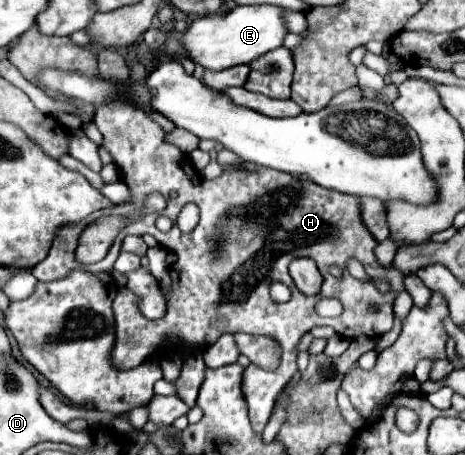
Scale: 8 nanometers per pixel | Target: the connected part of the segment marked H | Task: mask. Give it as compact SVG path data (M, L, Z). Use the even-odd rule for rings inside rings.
M114 103L114 107L98 107L96 115L94 115L94 123L96 127L100 129L100 133L104 135L104 147L110 151L110 155L114 157L114 163L118 165L120 173L122 173L122 181L128 185L128 189L132 191L132 203L126 203L126 205L116 205L116 207L110 207L110 209L102 209L102 211L96 211L94 215L90 215L84 223L78 223L78 225L72 225L72 227L64 227L58 237L54 239L54 245L48 253L48 257L38 263L38 267L32 269L32 275L38 279L38 281L58 281L58 279L64 279L70 271L76 269L76 261L74 261L74 252L76 245L78 245L78 239L82 235L82 231L92 225L94 221L98 221L100 217L106 217L106 215L122 215L122 217L130 217L130 221L126 223L126 227L116 235L110 251L104 259L97 264L93 264L93 273L108 272L113 270L114 263L120 254L120 245L122 245L122 239L126 235L144 235L144 233L150 233L162 247L170 249L176 253L178 257L178 263L174 263L170 267L170 277L172 277L172 287L170 291L162 291L164 297L166 297L166 315L156 319L156 321L150 321L146 319L142 313L140 313L140 307L138 307L138 295L134 295L132 291L128 291L127 287L121 287L117 291L116 298L114 299L114 317L116 317L116 347L114 347L114 359L112 363L118 367L118 369L132 369L132 367L138 367L140 363L148 361L148 357L152 357L152 353L164 353L166 349L170 351L170 343L174 349L178 351L186 351L186 349L192 349L192 351L204 351L208 349L210 345L214 345L218 341L218 337L222 333L250 333L250 335L266 335L266 337L272 337L276 339L280 345L282 345L282 363L276 371L265 371L260 367L256 367L254 364L250 364L243 373L242 378L242 392L246 401L248 401L248 409L250 409L250 423L254 427L254 431L258 431L258 427L264 427L268 417L270 417L270 411L276 403L276 399L280 397L284 385L292 379L292 375L296 373L296 345L300 341L300 337L304 333L308 333L312 327L316 325L330 325L334 327L334 331L342 337L358 337L358 335L366 335L370 339L376 339L378 335L386 333L392 329L392 301L394 301L394 295L390 291L386 293L380 293L376 283L378 281L386 281L388 277L382 279L382 275L390 275L392 279L398 277L400 279L400 289L404 289L402 285L402 275L398 275L398 271L394 271L392 267L390 269L382 269L374 257L374 247L376 247L376 241L372 239L370 233L366 233L362 221L360 221L360 211L358 211L358 199L354 195L346 195L346 193L340 193L340 191L332 191L332 189L326 189L326 187L320 187L316 183L310 183L310 181L302 181L290 173L280 173L280 171L274 171L274 169L258 169L254 173L248 173L248 171L224 171L218 179L214 181L208 181L204 179L192 165L190 165L190 159L188 155L184 155L178 147L174 145L168 145L164 143L164 131L158 127L158 123L154 123L150 119L148 113L144 111L138 111L138 107L126 107L126 103ZM170 191L176 191L178 197L176 199L170 199L168 193ZM150 193L162 193L166 197L166 209L162 213L150 213L150 215L142 215L140 217L140 209L144 207L146 203L146 197ZM186 203L194 203L198 205L200 209L200 223L196 225L196 229L192 233L182 233L178 229L178 225L174 225L168 233L160 233L156 227L154 227L154 221L158 215L166 215L170 217L172 221L176 221L178 213L182 211L182 207ZM244 221L254 221L254 233L256 233L256 239L246 247L238 247L236 245L236 237L240 233L240 229L246 225ZM298 257L308 257L308 259L314 259L322 277L324 277L324 285L322 285L322 291L320 295L314 295L314 297L306 297L302 295L290 273L288 273L288 265L290 261L298 259ZM350 257L356 257L366 273L368 273L368 281L358 281L354 279L350 273L344 273L342 271L342 277L334 277L330 275L330 265L338 265L344 269L346 261ZM274 281L280 281L284 285L288 285L288 289L292 291L292 297L290 301L286 303L276 303L272 301L270 297L270 285ZM318 297L320 299L328 299L328 297L334 297L342 303L340 297L346 297L346 305L342 315L340 317L320 317L316 313L316 303L318 303ZM370 303L376 303L378 305L378 311L372 313L368 311L368 305ZM354 305L358 307L358 311L364 311L364 313L356 313L360 315L360 319L356 319L354 323Z

